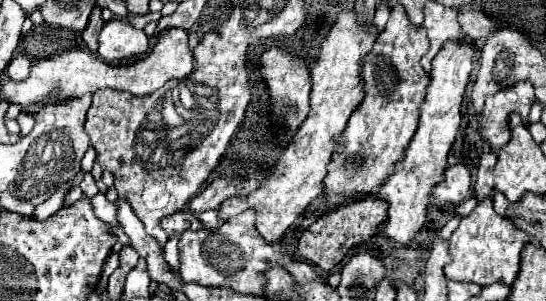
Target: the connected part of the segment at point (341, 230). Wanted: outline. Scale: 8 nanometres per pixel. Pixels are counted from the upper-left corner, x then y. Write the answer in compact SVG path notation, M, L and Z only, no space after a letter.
M375 194L361 196L357 200L351 200L347 206L341 206L339 210L331 210L323 214L315 224L311 224L303 236L299 238L297 250L303 258L317 264L321 270L333 270L345 256L345 252L365 240L369 240L373 234L377 234L379 226L387 218L387 202Z

